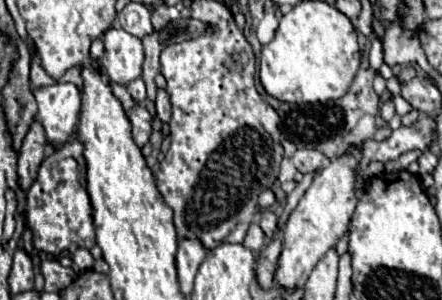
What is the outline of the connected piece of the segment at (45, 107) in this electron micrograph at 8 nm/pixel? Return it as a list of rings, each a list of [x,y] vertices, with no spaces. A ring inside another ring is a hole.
[[[55,83],[55,85],[49,85],[45,89],[37,89],[35,99],[37,99],[37,107],[39,107],[37,117],[43,123],[47,141],[53,143],[53,145],[65,143],[77,127],[77,113],[79,113],[79,107],[81,107],[79,89],[73,83]]]

